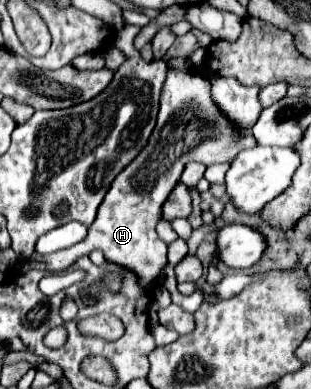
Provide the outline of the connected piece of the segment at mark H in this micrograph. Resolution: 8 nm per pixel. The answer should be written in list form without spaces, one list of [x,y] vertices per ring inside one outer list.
[[[169,69],[159,103],[159,119],[147,145],[111,183],[111,189],[99,205],[97,219],[89,227],[87,237],[77,245],[51,255],[33,253],[23,263],[23,267],[63,271],[73,265],[81,255],[89,255],[91,251],[99,249],[103,251],[107,261],[135,273],[145,289],[153,289],[157,285],[155,281],[159,279],[159,273],[167,263],[167,245],[159,239],[155,227],[163,219],[161,207],[173,187],[179,183],[183,167],[189,161],[201,161],[205,165],[225,161],[229,163],[231,159],[235,159],[239,149],[257,145],[253,135],[235,141],[235,131],[231,131],[231,123],[227,123],[223,115],[219,115],[215,103],[211,103],[209,81],[195,73]]]

